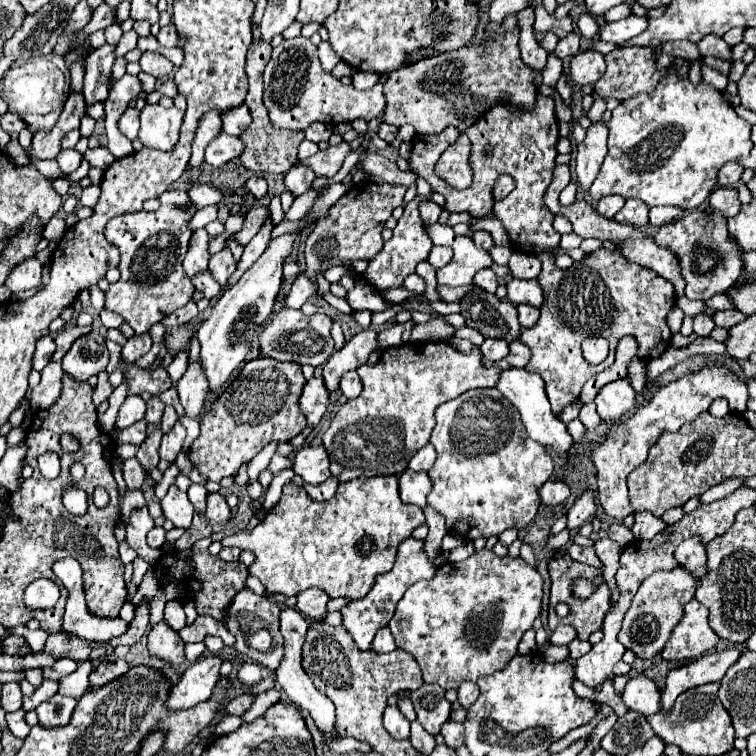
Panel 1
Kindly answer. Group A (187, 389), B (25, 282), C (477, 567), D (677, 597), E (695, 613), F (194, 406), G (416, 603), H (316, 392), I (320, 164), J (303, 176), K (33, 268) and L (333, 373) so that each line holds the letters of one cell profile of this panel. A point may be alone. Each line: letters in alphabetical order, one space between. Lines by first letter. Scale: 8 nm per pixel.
A F
B K
C G
D
E
H
I
J
L

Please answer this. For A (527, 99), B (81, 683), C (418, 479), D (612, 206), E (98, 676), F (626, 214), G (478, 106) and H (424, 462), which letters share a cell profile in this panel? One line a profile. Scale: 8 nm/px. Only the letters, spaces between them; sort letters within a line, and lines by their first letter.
A G
B
C
D
E
F
H

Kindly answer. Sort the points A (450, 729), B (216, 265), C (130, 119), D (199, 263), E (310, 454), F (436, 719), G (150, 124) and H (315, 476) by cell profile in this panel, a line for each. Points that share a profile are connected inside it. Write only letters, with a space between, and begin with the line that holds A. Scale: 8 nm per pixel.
A
B
C
D
E H
F
G

